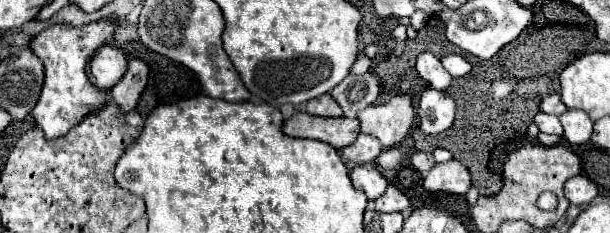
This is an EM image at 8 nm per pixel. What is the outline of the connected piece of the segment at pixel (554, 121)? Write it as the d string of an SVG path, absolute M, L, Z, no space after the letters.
M538 112L538 114L534 116L534 122L538 124L540 132L562 136L562 126L560 126L560 120L558 120L558 116L552 116L552 114L544 114L544 112Z

